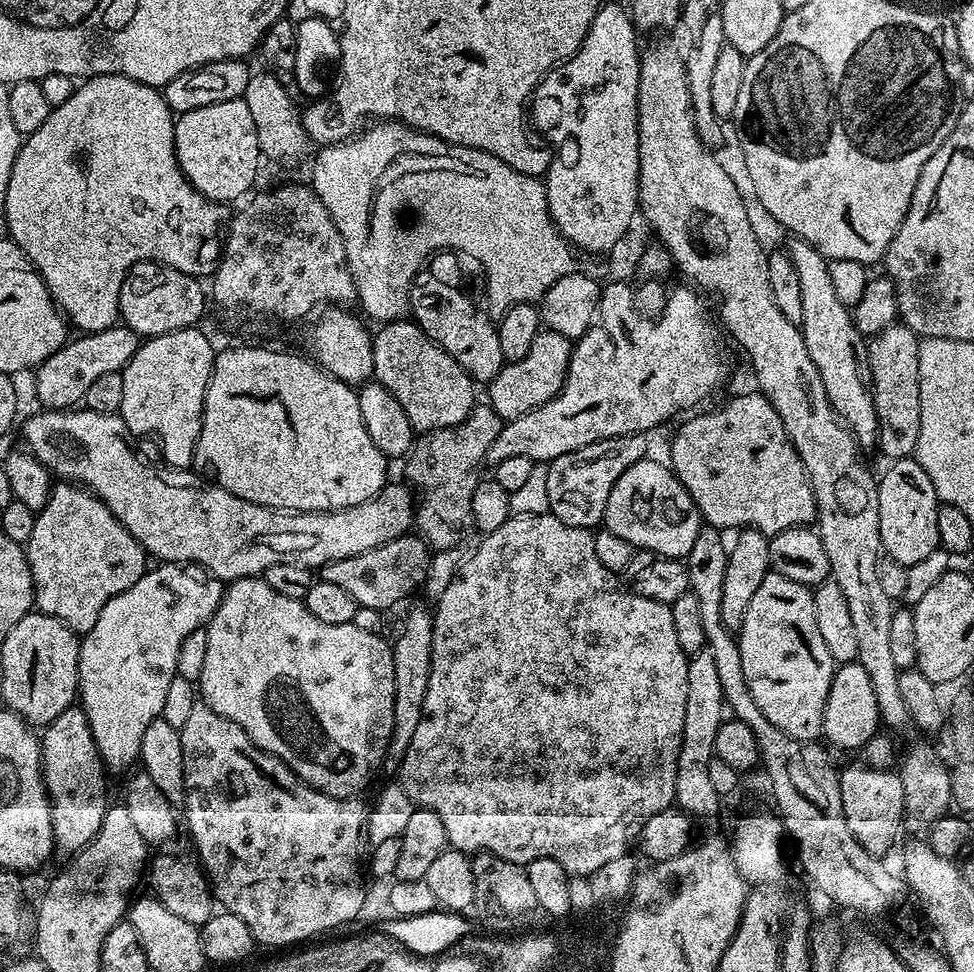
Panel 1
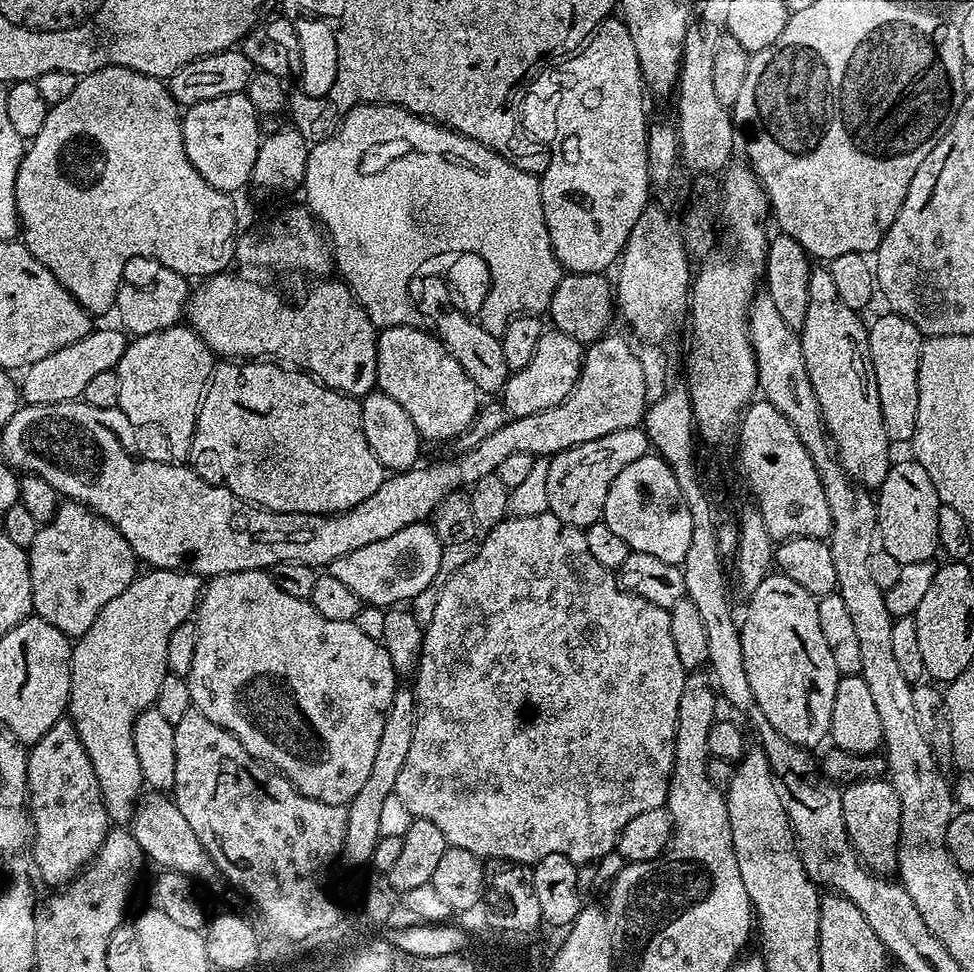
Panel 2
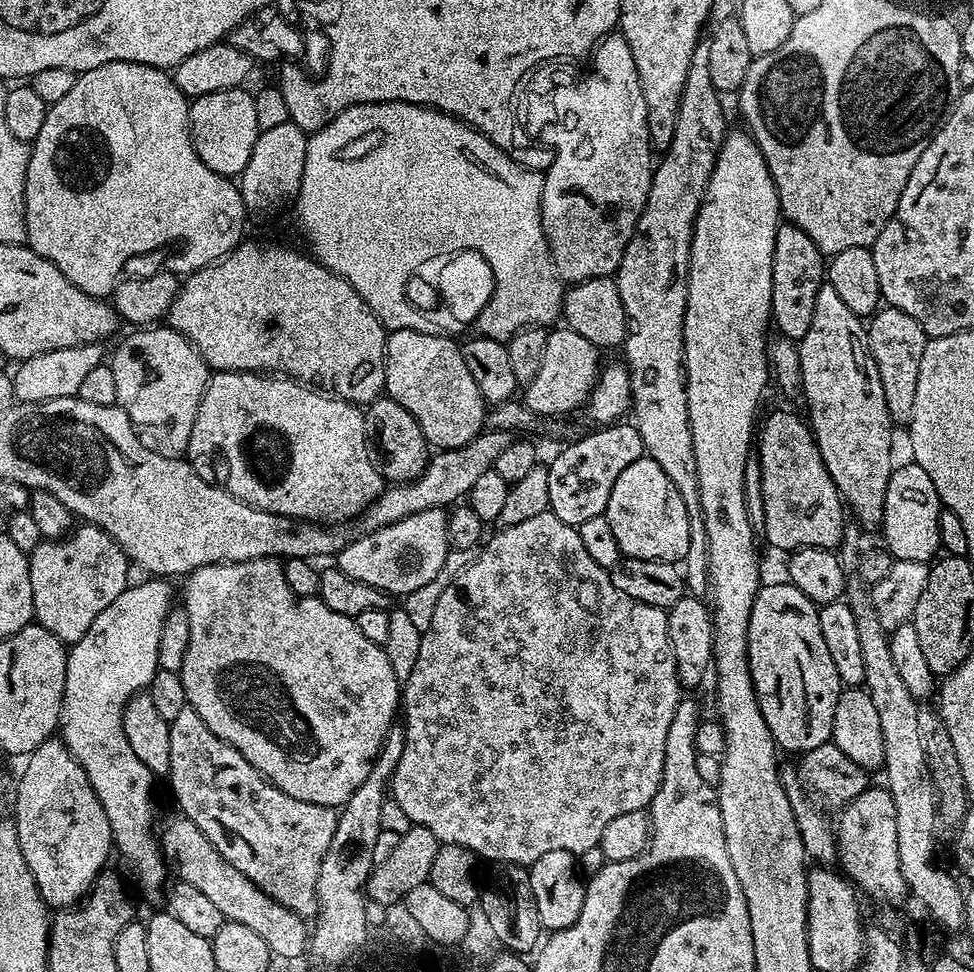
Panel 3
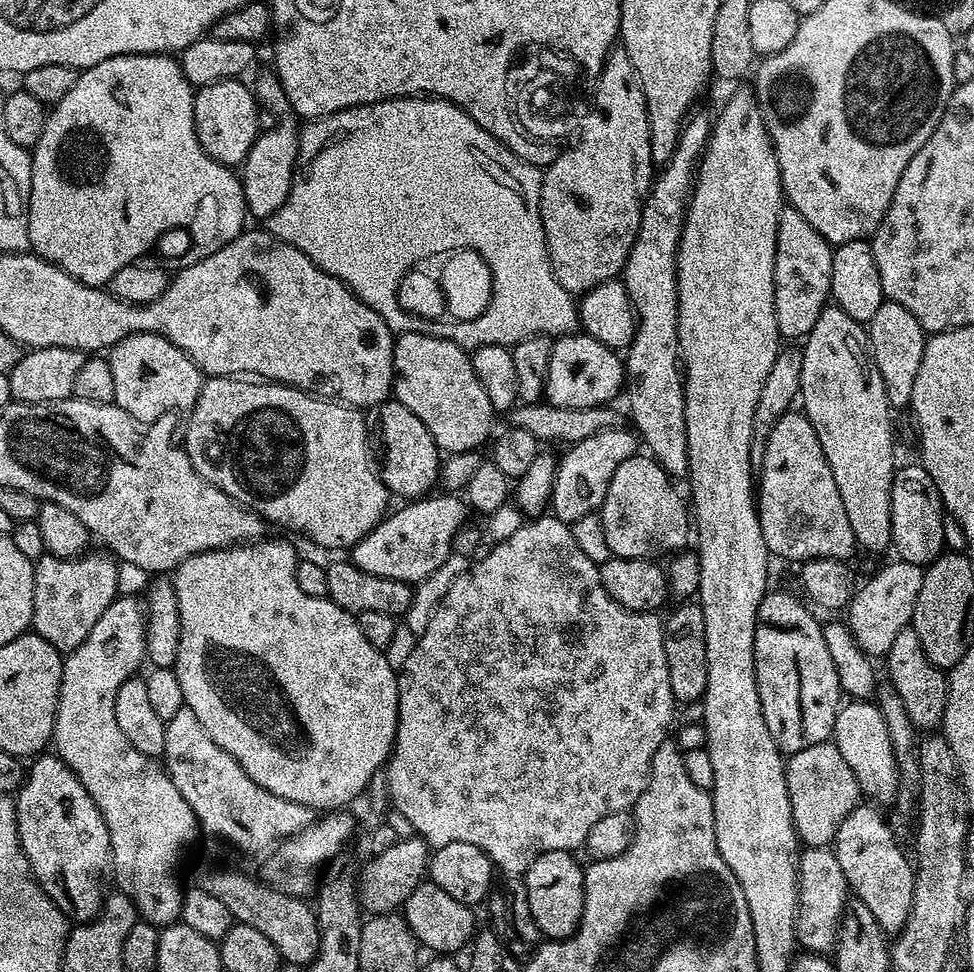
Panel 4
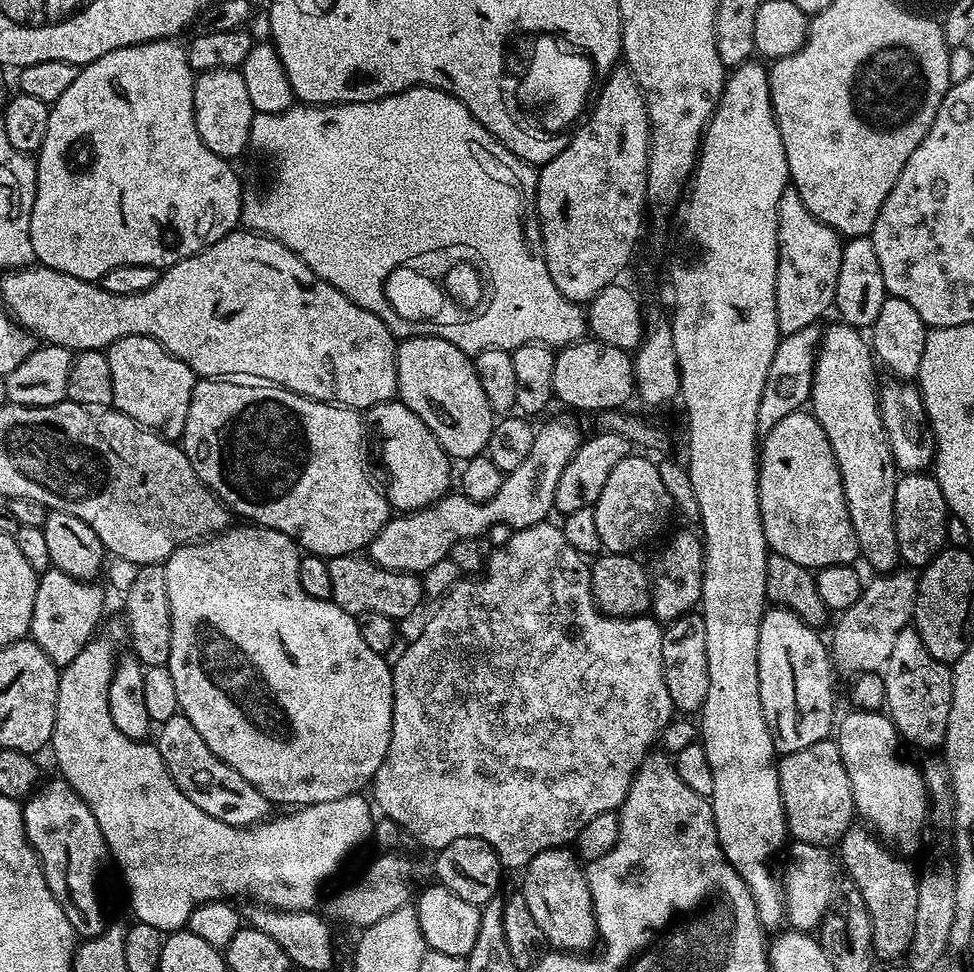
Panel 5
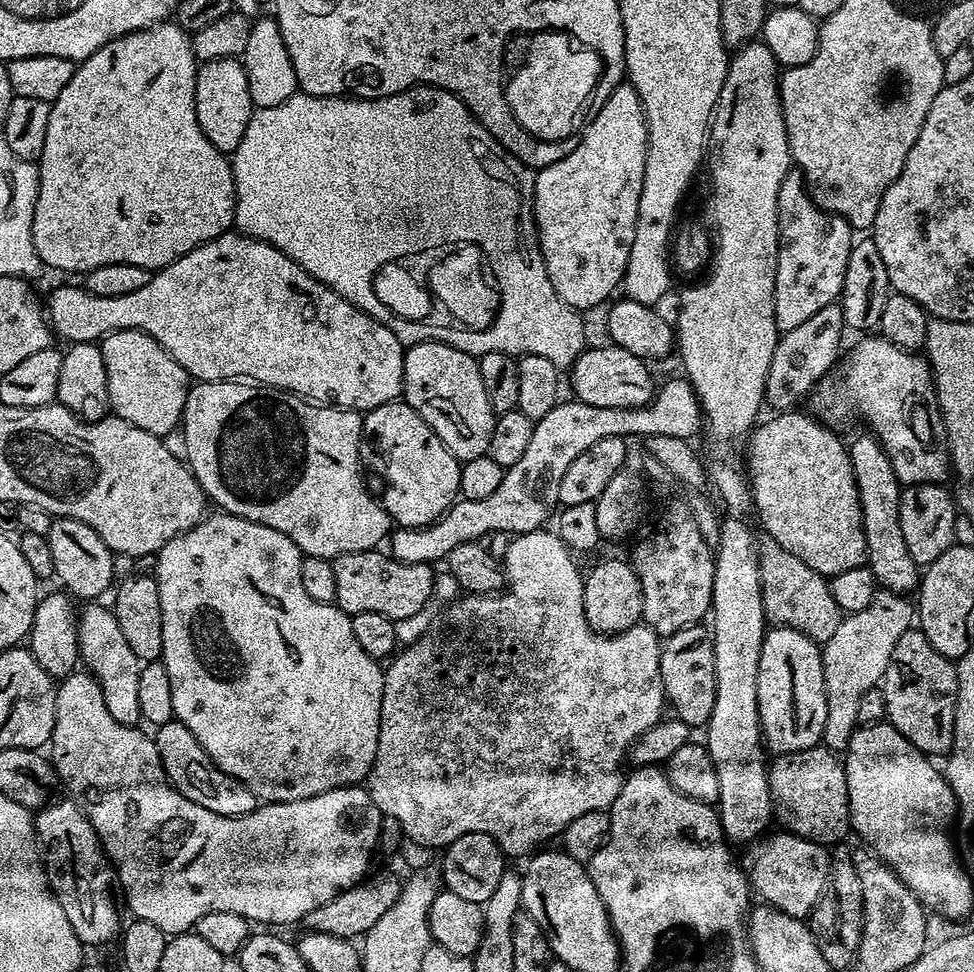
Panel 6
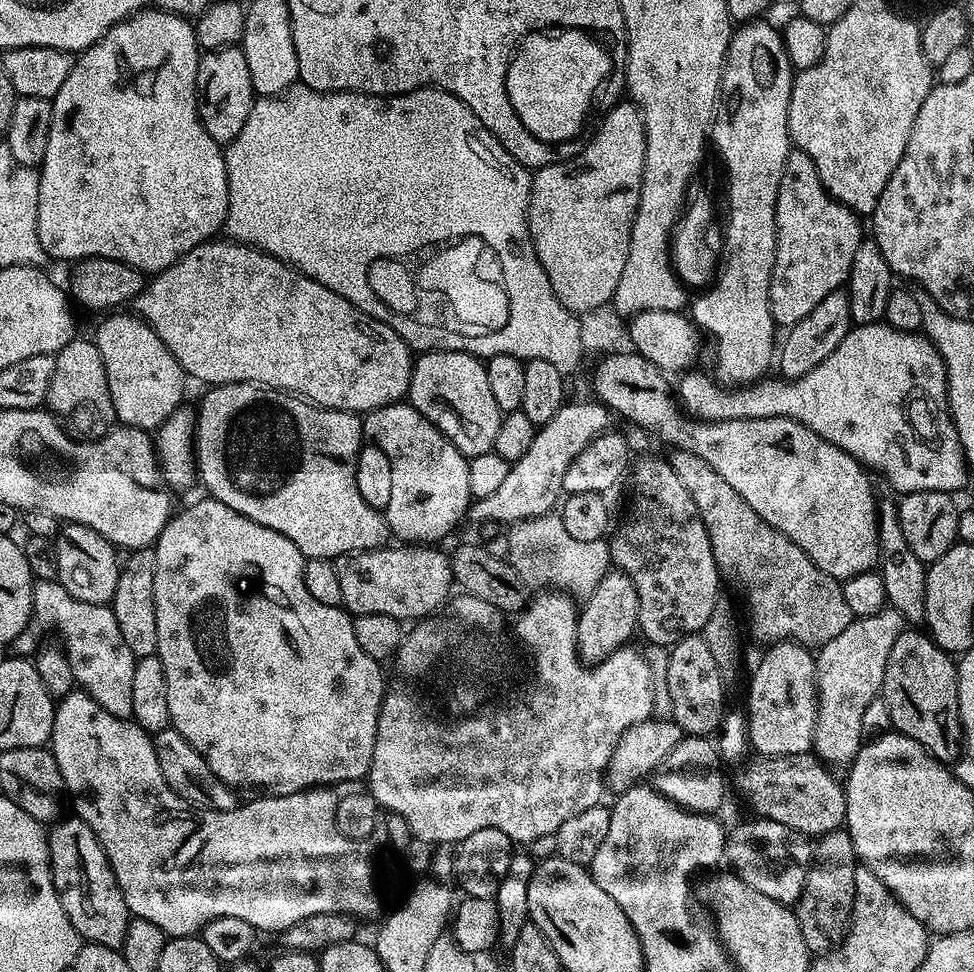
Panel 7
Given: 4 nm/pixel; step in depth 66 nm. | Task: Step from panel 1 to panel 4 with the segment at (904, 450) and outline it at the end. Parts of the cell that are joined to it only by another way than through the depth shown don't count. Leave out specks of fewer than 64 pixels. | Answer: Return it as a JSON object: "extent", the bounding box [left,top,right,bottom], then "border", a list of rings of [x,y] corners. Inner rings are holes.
{"extent":[866,299,926,409],"border":[[[885,299],[882,306],[874,313],[874,318],[866,321],[868,329],[868,345],[872,348],[872,357],[878,366],[878,374],[882,374],[882,382],[886,386],[886,398],[893,409],[907,409],[914,394],[914,378],[918,378],[918,366],[922,366],[922,350],[926,333],[924,328],[906,310],[906,306]]]}

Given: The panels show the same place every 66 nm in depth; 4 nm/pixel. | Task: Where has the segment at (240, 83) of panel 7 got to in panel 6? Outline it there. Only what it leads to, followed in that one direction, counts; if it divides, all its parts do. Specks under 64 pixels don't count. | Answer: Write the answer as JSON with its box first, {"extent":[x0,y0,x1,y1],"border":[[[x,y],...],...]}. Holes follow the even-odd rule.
{"extent":[196,56,254,154],"border":[[[227,56],[226,58],[218,58],[217,60],[203,61],[196,69],[196,117],[198,118],[198,126],[202,130],[202,134],[206,134],[206,138],[220,152],[230,154],[235,151],[236,144],[242,138],[242,134],[248,125],[248,119],[252,117],[254,105],[250,98],[250,90],[248,89],[248,75],[244,69],[243,63],[239,59]]]}

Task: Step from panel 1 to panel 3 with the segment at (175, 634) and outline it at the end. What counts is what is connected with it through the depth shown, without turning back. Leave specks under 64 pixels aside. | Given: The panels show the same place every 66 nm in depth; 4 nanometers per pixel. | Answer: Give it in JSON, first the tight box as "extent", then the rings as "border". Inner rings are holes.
{"extent":[58,578,174,892],"border":[[[144,578],[141,584],[133,583],[98,618],[90,625],[90,630],[82,634],[77,644],[68,648],[68,661],[66,662],[66,686],[62,694],[62,706],[60,707],[60,722],[58,725],[59,739],[74,754],[78,766],[86,770],[86,778],[90,778],[90,786],[94,786],[94,794],[98,794],[98,802],[102,802],[102,810],[106,810],[106,818],[110,822],[112,842],[115,851],[120,852],[122,859],[128,863],[130,871],[136,875],[140,888],[144,892],[156,892],[164,884],[164,872],[166,873],[166,861],[163,852],[160,851],[157,833],[152,832],[152,819],[156,816],[156,808],[152,805],[152,783],[154,777],[146,766],[138,759],[138,754],[126,742],[126,730],[122,726],[124,707],[128,700],[137,692],[147,689],[148,684],[154,678],[154,674],[160,671],[158,662],[158,642],[162,638],[162,626],[168,612],[174,606],[172,600],[172,588],[167,579]]]}

